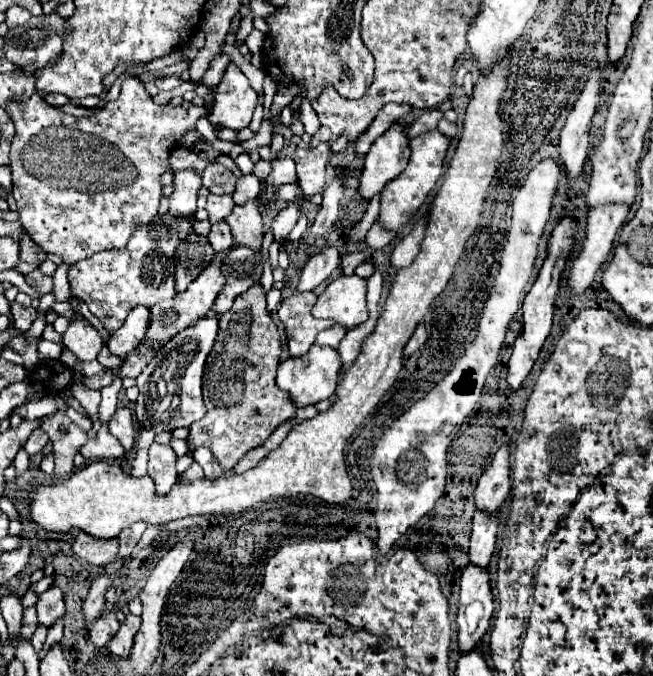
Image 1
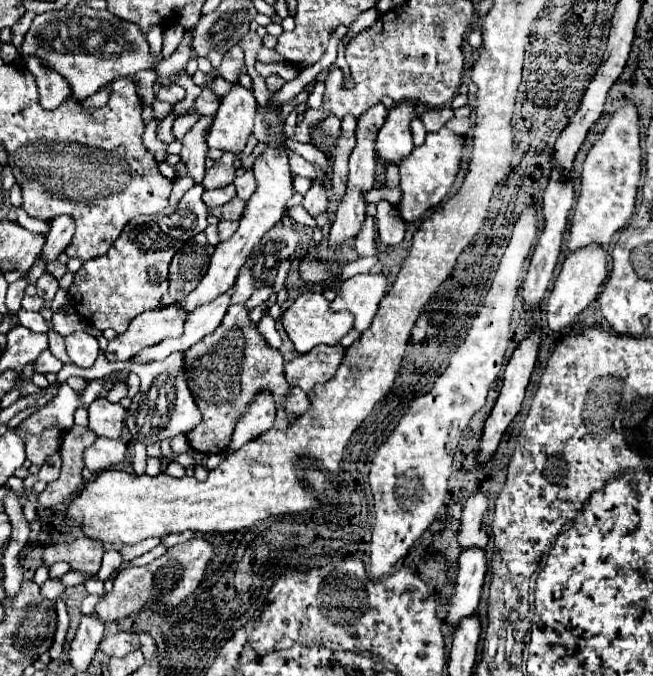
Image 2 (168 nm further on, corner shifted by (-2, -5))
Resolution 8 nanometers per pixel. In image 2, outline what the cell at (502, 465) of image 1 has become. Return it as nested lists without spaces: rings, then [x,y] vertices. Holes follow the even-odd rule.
[[[473,494],[467,498],[461,514],[461,526],[459,526],[459,546],[461,550],[469,548],[485,548],[489,542],[487,536],[487,524],[483,522],[489,510],[489,498],[485,494]]]

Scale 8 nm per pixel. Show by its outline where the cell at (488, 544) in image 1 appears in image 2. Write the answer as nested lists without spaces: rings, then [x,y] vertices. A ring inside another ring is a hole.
[[[465,550],[459,556],[459,570],[455,578],[455,592],[449,600],[449,614],[445,618],[445,624],[455,632],[459,622],[467,616],[471,616],[477,610],[481,586],[487,572],[487,558],[485,550]]]

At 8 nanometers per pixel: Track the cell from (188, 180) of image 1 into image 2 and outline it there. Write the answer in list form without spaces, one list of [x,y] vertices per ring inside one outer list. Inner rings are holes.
[[[201,116],[181,140],[183,150],[179,156],[187,164],[187,170],[197,184],[203,180],[203,174],[205,174],[205,154],[207,154],[205,134],[209,132],[211,124],[213,124],[213,116]]]

